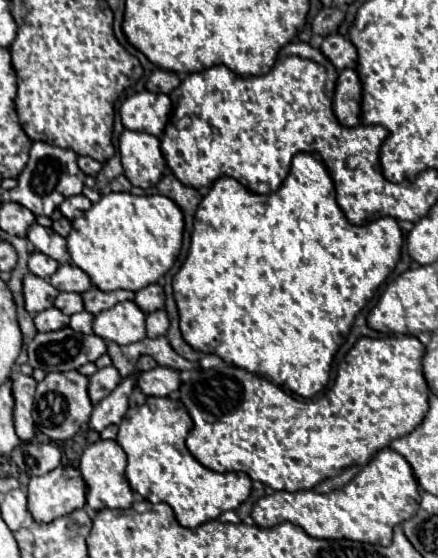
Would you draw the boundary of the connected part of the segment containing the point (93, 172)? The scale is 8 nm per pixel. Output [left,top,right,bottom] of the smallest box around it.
[79,156,101,176]

